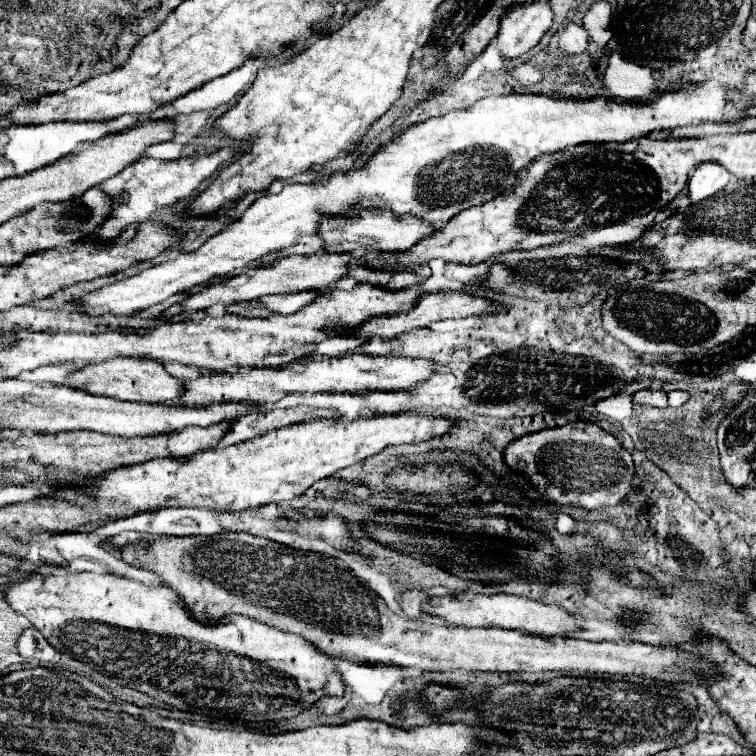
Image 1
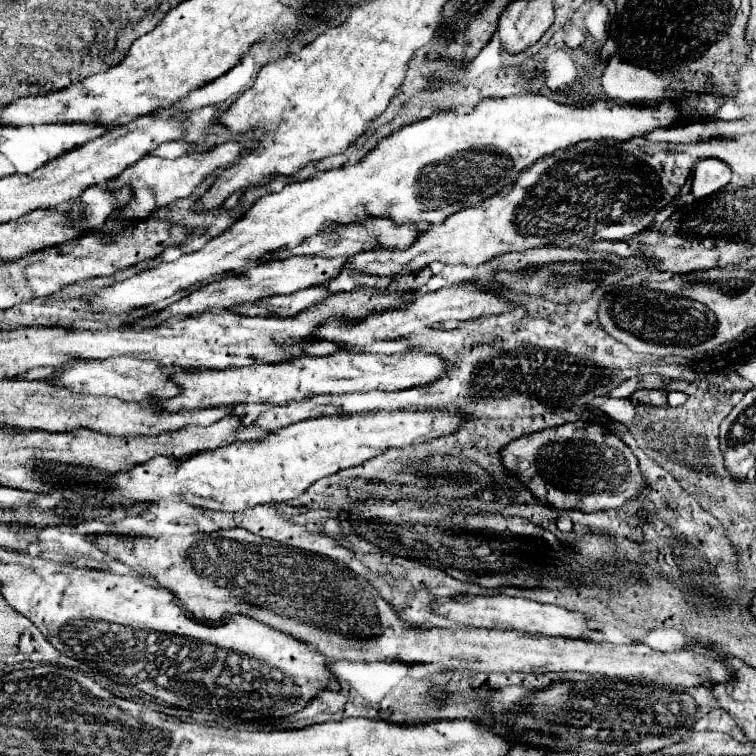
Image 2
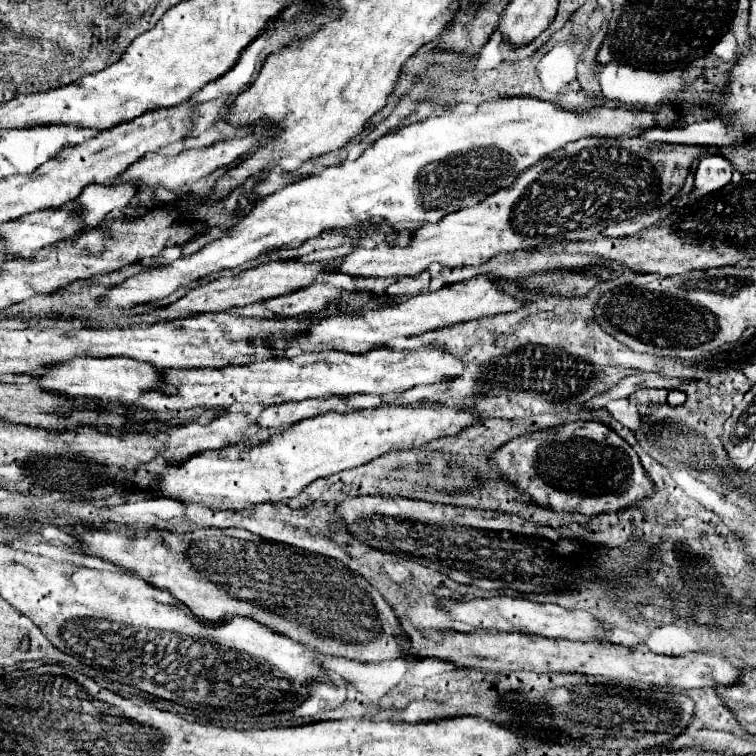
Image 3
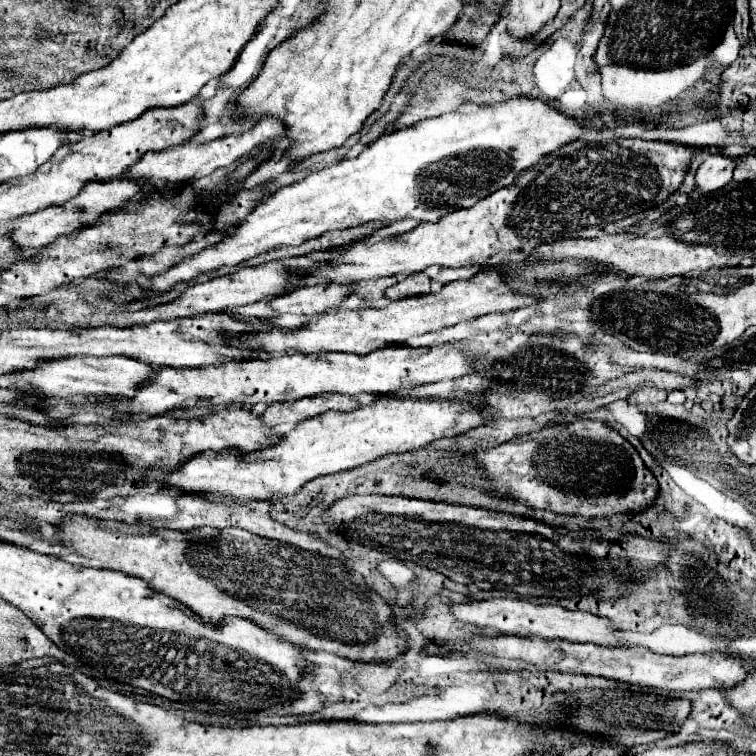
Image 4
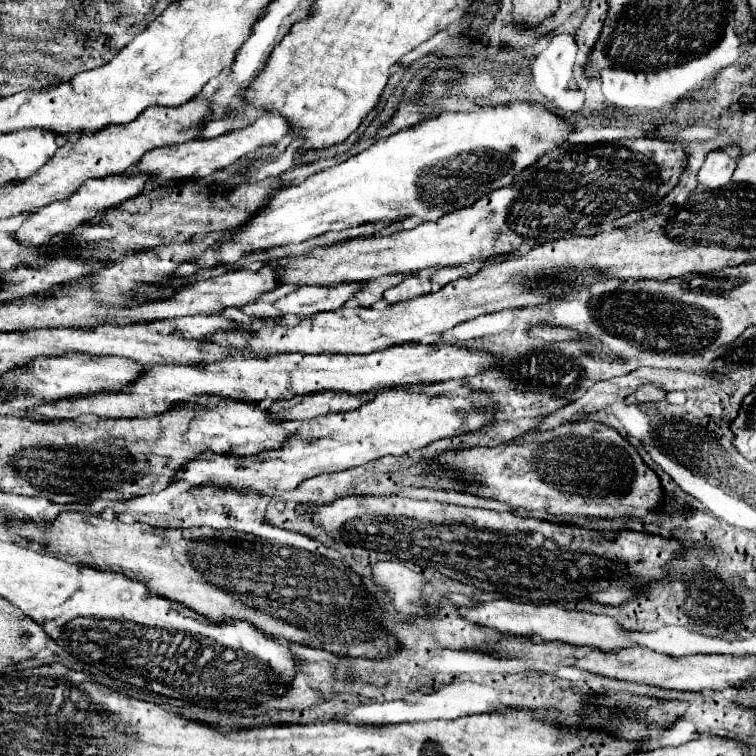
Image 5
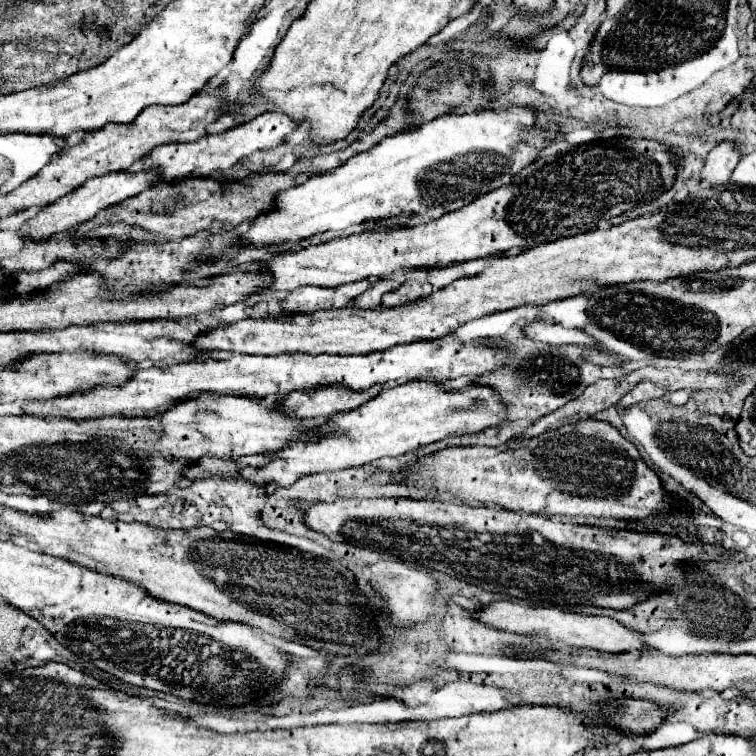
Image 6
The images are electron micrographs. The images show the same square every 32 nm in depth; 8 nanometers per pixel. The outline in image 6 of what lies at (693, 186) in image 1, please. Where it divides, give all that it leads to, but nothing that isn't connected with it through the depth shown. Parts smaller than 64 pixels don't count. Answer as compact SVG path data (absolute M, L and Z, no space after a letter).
M722 142L722 144L718 144L708 154L700 178L706 180L712 186L728 184L728 178L734 172L740 156L742 156L742 150L734 142Z

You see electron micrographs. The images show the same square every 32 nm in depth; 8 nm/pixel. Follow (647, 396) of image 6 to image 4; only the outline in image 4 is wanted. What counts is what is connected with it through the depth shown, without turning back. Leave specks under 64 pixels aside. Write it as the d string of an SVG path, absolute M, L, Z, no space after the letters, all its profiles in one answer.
M638 388L630 398L628 402L630 404L654 404L654 402L664 402L666 400L666 390L658 390L658 388Z

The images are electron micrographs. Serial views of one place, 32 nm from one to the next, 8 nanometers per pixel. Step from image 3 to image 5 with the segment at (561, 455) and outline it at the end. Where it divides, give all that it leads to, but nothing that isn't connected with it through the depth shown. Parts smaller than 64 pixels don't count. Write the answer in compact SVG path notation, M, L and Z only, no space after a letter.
M578 420L562 424L556 430L538 432L538 444L530 442L508 442L494 448L470 448L458 452L444 452L438 462L458 468L458 474L474 478L476 482L454 480L466 492L506 502L514 508L526 510L548 510L554 516L584 516L584 518L618 518L618 516L644 516L648 508L660 504L660 482L656 474L642 462L638 450L622 438L614 428L594 422Z

